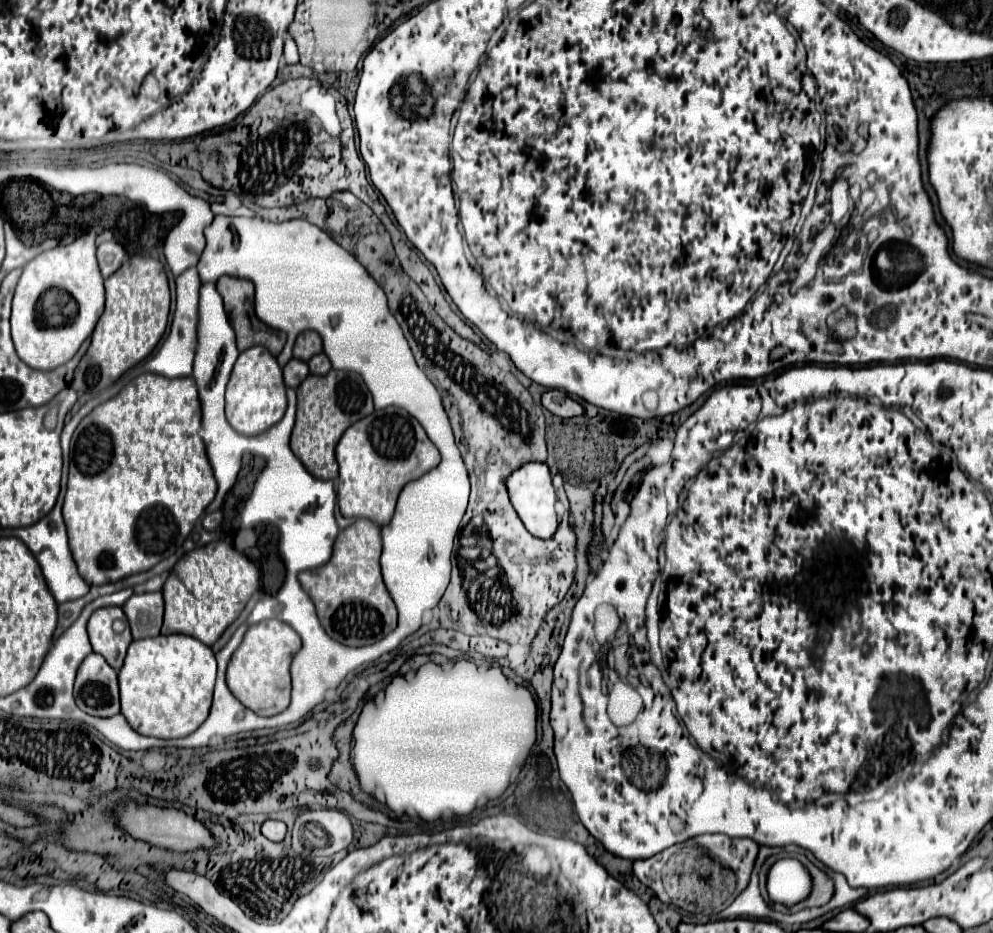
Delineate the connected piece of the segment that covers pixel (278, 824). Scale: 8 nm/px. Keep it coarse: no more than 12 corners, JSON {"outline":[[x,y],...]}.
{"outline":[[268,819],[262,823],[262,835],[270,841],[282,841],[286,825]]}

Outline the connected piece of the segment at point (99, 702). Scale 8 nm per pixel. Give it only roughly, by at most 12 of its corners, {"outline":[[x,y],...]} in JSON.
{"outline":[[98,653],[78,667],[74,697],[88,715],[120,713],[118,673]]}

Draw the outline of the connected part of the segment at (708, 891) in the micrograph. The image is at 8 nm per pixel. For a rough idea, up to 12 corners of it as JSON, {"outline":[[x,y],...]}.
{"outline":[[700,835],[634,875],[662,903],[714,915],[748,885],[758,845]]}

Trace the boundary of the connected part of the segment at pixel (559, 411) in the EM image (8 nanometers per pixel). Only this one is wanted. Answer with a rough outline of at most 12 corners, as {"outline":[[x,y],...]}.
{"outline":[[548,389],[542,405],[558,417],[584,413],[564,391]]}

